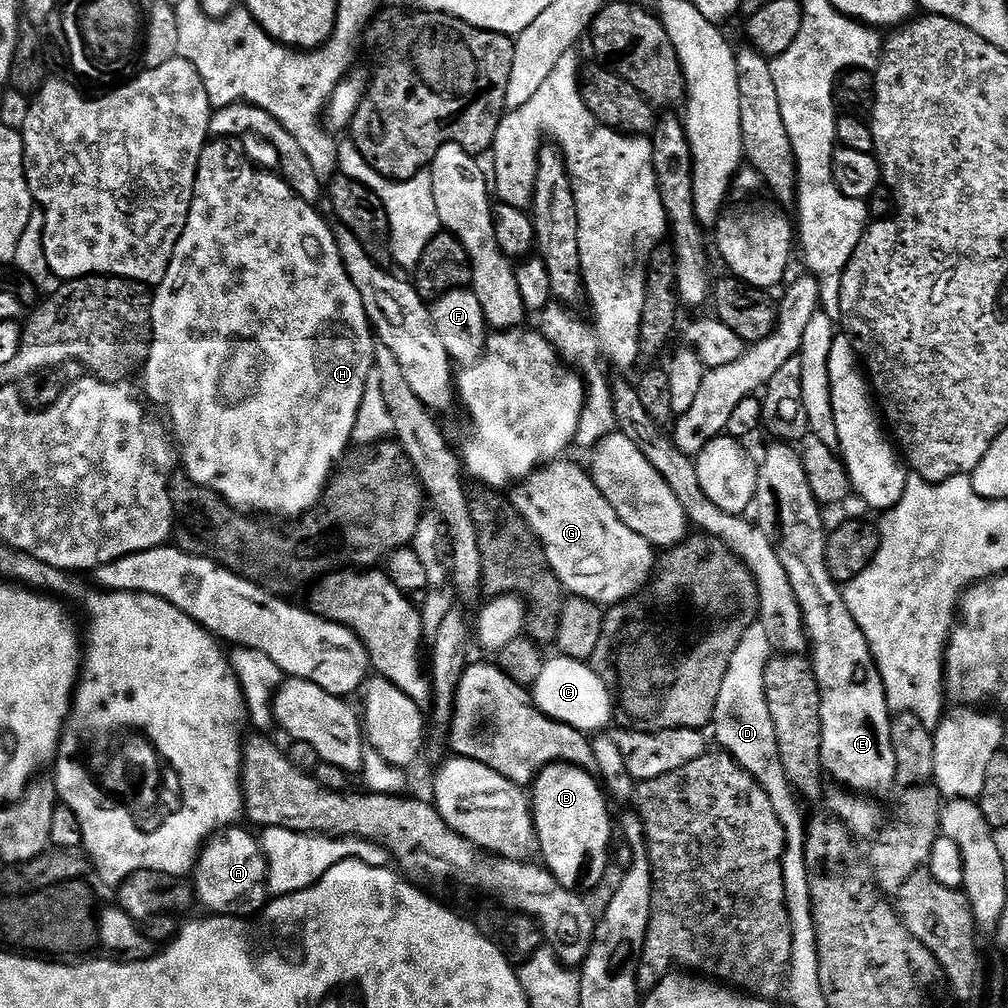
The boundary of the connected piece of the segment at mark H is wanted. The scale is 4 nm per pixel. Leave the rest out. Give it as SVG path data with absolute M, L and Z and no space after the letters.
M212 138L204 145L184 233L178 238L178 246L172 261L168 263L166 278L162 278L162 282L154 288L152 337L156 341L156 348L153 348L153 356L142 369L142 377L149 398L161 404L172 419L171 427L174 429L174 440L178 445L183 471L195 484L218 492L226 503L245 514L263 514L268 518L300 518L308 514L306 512L316 503L315 508L321 503L320 498L325 495L324 488L330 483L337 467L336 459L353 443L352 431L362 406L362 394L368 385L369 376L374 372L378 341L362 306L362 294L358 294L354 282L350 282L350 274L346 274L333 225L328 225L315 212L317 209L307 204L288 185L288 181L275 171L259 172L252 168L240 144L243 143L236 138Z

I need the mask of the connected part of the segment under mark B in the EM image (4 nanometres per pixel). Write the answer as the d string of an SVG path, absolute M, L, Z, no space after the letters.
M563 762L543 768L531 785L532 822L536 825L538 852L544 855L542 863L552 876L558 878L558 882L562 882L562 886L566 886L571 892L587 893L587 888L598 887L608 872L608 847L612 844L614 820L612 824L607 799L609 800L609 797L601 781L589 769L575 768L573 764Z

